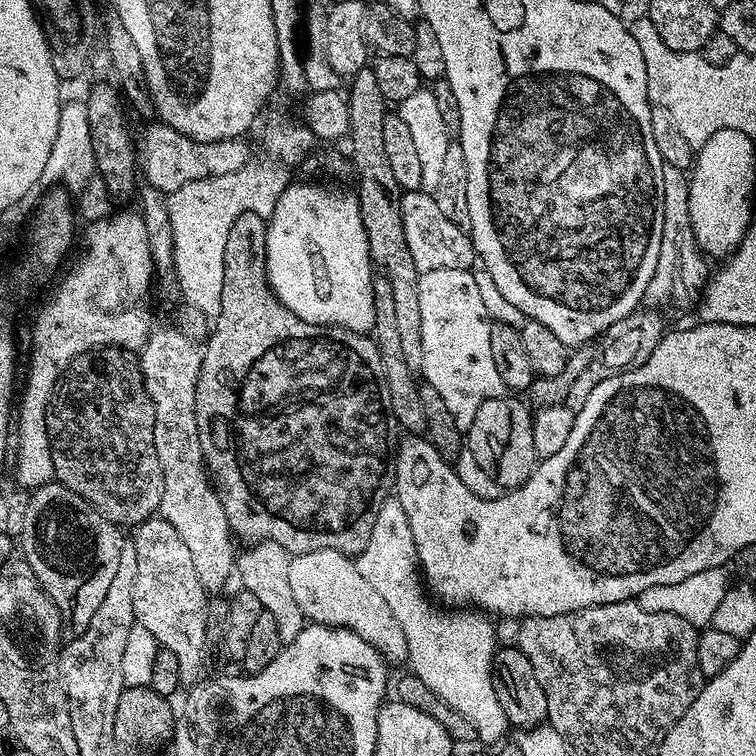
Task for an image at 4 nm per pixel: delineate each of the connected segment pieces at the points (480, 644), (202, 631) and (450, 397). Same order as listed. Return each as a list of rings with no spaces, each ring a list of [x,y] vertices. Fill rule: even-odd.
[[[386,502],[380,507],[378,510],[378,518],[374,522],[374,530],[370,534],[370,542],[360,551],[360,555],[355,557],[355,561],[356,568],[362,574],[362,578],[366,578],[366,582],[370,582],[370,586],[374,586],[374,590],[378,590],[378,594],[382,594],[382,599],[386,602],[386,606],[390,606],[394,618],[398,618],[398,626],[402,626],[402,634],[406,634],[408,664],[410,665],[411,675],[422,678],[422,682],[426,682],[426,686],[430,686],[430,690],[434,690],[434,694],[438,694],[438,698],[442,698],[442,702],[446,702],[451,708],[458,710],[458,714],[462,714],[462,718],[469,720],[476,730],[476,740],[479,741],[479,743],[494,744],[493,746],[499,745],[501,741],[505,739],[504,731],[509,731],[510,725],[506,718],[506,714],[502,710],[501,704],[498,702],[498,694],[494,694],[494,682],[492,681],[492,659],[498,647],[498,641],[496,641],[496,628],[488,621],[491,619],[480,610],[440,610],[444,612],[435,612],[435,610],[432,609],[433,601],[430,599],[429,593],[426,591],[425,581],[422,579],[420,557],[416,554],[414,534],[410,530],[410,522],[406,516],[406,510],[404,510],[398,502]]]
[[[159,518],[143,520],[135,532],[134,543],[138,554],[138,575],[134,578],[136,623],[146,626],[146,630],[154,634],[156,643],[174,654],[181,685],[191,690],[205,675],[204,647],[210,644],[206,638],[209,593],[205,592],[202,582],[198,582],[190,550],[170,522]]]
[[[469,270],[421,272],[420,301],[423,379],[438,390],[460,430],[467,431],[474,422],[474,414],[478,414],[478,406],[506,392],[502,378],[498,378],[494,357],[490,355],[493,321]]]

